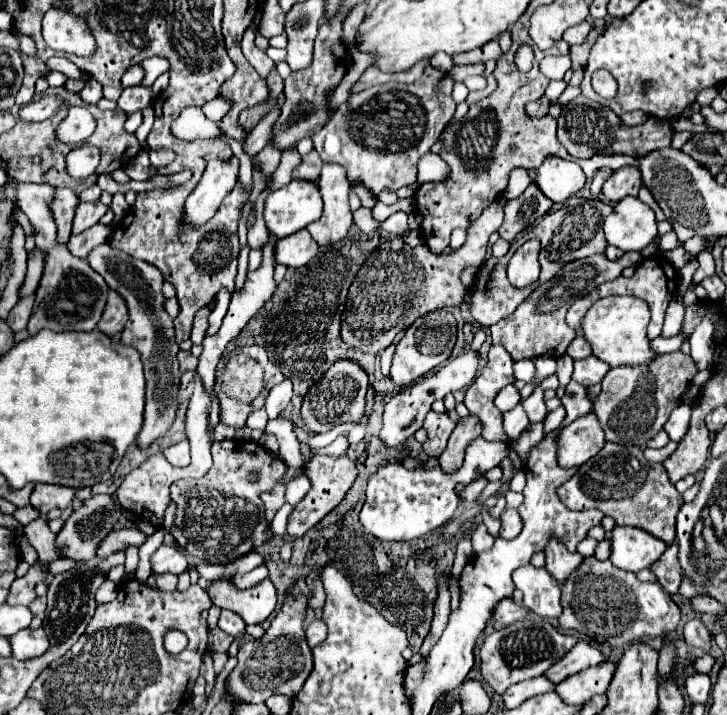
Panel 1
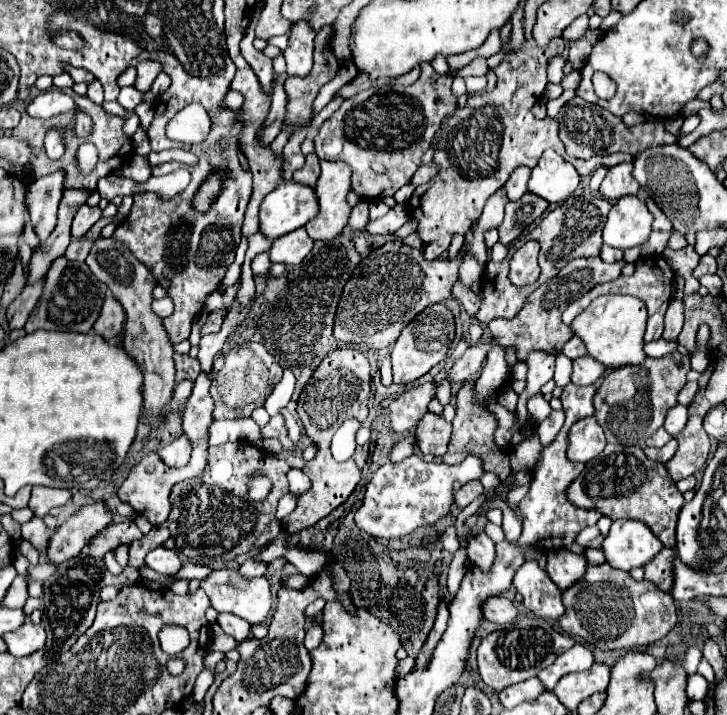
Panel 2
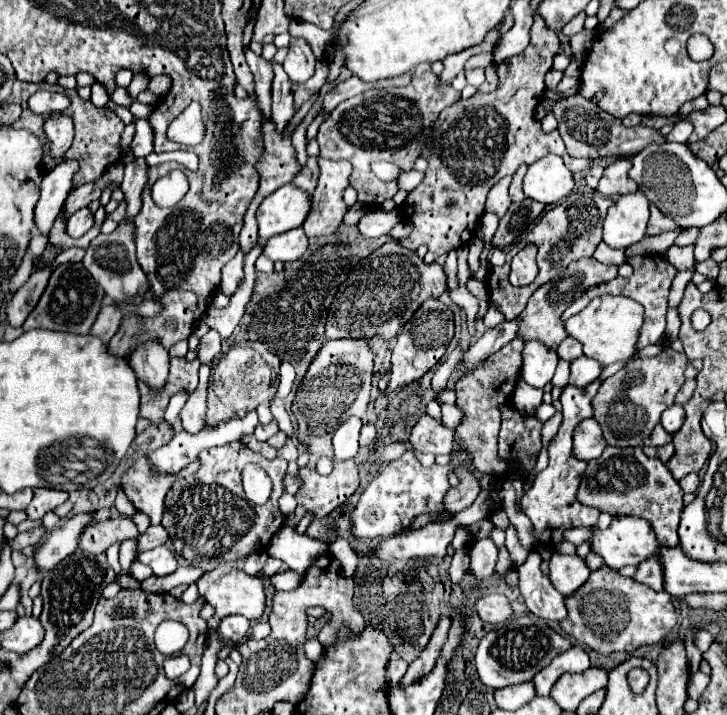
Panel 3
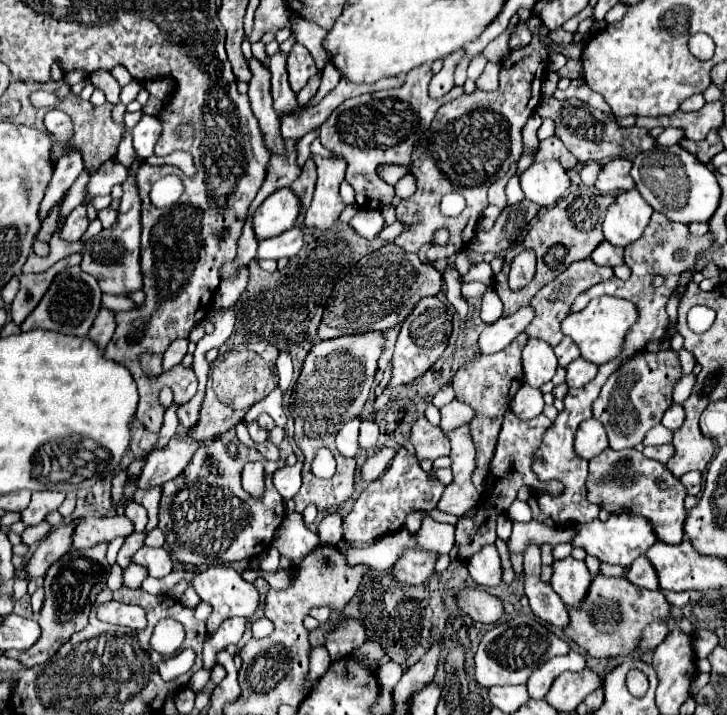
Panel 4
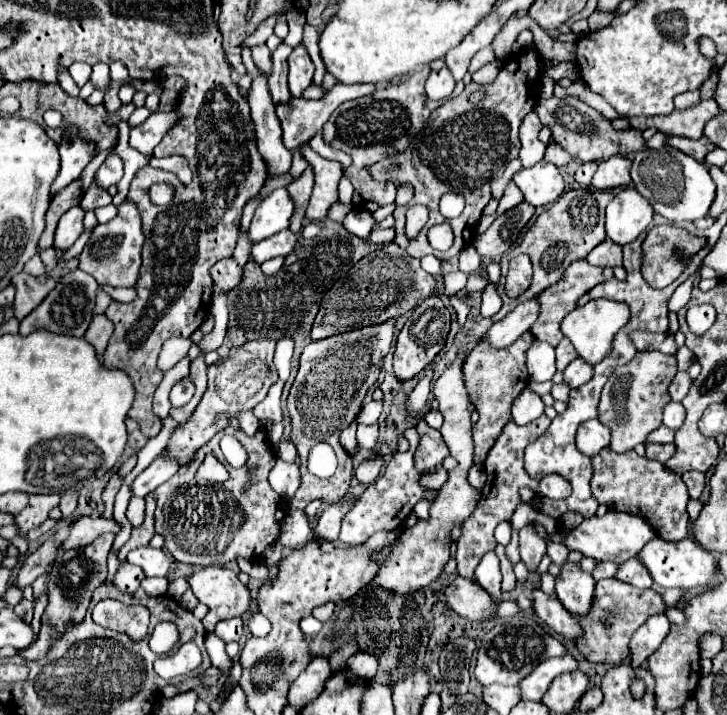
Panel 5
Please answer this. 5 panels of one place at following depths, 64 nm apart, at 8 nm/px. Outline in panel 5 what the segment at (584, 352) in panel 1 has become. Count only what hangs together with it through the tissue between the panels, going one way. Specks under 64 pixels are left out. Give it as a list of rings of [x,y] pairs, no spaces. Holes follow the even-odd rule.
[[[564,338],[558,346],[556,346],[556,370],[564,370],[574,358],[578,358],[578,352],[574,350],[572,342],[568,338]]]

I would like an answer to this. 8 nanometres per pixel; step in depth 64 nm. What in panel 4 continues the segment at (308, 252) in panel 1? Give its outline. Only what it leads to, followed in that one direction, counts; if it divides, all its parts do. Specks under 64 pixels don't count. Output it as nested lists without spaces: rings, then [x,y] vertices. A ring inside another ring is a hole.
[[[290,228],[288,232],[282,232],[280,236],[272,236],[268,240],[258,242],[258,254],[256,258],[292,258],[300,252],[300,248],[304,246],[302,242],[302,228]]]

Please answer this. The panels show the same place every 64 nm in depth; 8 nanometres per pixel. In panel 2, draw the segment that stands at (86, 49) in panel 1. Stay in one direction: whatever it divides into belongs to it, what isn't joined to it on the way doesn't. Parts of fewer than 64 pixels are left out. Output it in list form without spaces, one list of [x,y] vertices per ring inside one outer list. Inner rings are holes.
[[[66,32],[66,34],[58,34],[54,36],[54,42],[62,48],[80,48],[82,46],[82,40],[74,34],[74,32]]]

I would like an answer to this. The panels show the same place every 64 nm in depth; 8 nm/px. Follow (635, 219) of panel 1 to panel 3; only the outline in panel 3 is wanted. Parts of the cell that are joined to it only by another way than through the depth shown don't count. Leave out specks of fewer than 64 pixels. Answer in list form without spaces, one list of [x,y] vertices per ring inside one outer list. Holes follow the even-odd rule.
[[[638,190],[618,196],[604,218],[604,242],[612,248],[628,248],[646,234],[650,218],[646,196]]]

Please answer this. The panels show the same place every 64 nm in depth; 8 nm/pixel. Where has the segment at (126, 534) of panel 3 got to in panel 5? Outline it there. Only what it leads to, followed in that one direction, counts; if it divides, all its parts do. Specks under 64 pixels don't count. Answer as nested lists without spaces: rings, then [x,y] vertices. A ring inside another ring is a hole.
[[[80,516],[72,522],[70,536],[62,542],[62,548],[64,550],[82,548],[104,532],[114,532],[116,534],[116,532],[120,532],[120,524],[116,520],[106,520],[102,516]]]

